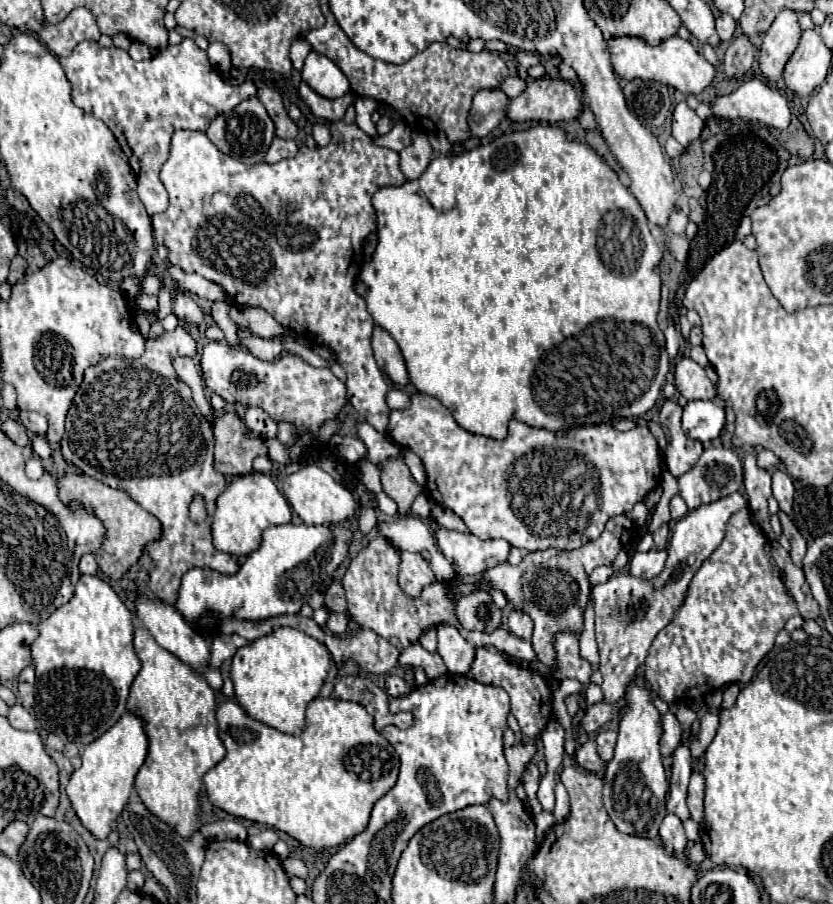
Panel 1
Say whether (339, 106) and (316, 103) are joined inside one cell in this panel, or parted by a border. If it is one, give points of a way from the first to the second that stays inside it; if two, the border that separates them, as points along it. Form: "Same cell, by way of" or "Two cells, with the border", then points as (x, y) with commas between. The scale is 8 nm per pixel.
Same cell, by way of (335, 116), (322, 111)

